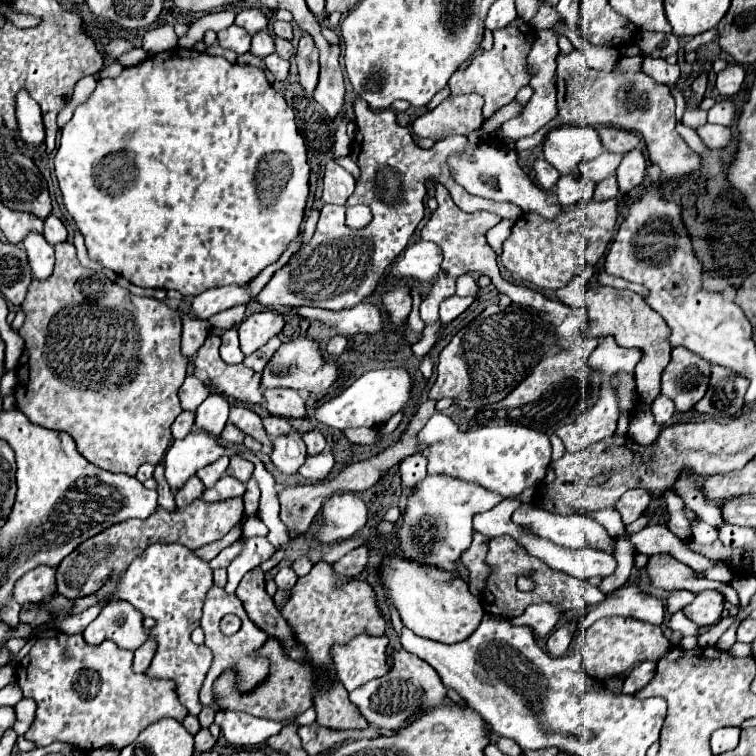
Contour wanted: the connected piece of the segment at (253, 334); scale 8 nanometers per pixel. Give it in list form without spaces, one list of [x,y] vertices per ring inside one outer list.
[[[273,310],[257,312],[245,318],[237,330],[239,330],[239,340],[241,340],[241,350],[243,354],[253,354],[257,348],[267,344],[273,336],[277,336],[283,330],[283,316]]]

